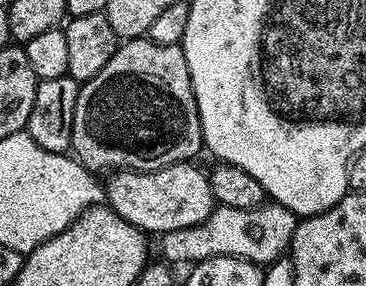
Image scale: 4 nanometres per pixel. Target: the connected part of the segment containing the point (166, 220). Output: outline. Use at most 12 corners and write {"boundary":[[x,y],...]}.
{"boundary":[[194,162],[117,171],[109,207],[146,234],[203,224],[216,201]]}

